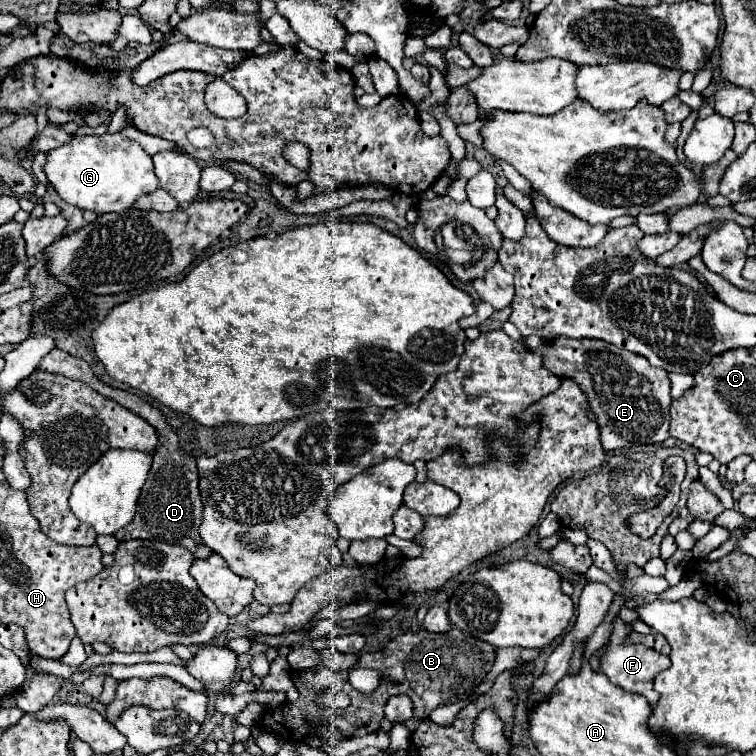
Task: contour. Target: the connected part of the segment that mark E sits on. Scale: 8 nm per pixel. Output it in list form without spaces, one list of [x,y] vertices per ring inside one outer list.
[[[557,337],[549,347],[543,347],[543,365],[557,377],[569,377],[581,387],[597,415],[605,451],[663,443],[669,437],[669,377],[667,371],[651,367],[645,357],[619,351],[601,339]]]

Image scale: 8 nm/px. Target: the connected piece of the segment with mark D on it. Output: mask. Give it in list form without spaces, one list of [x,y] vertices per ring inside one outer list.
[[[53,349],[41,363],[39,369],[55,373],[55,375],[63,375],[69,379],[77,379],[83,381],[87,385],[91,385],[91,389],[95,389],[97,393],[117,401],[119,405],[127,407],[129,411],[135,411],[149,423],[153,423],[157,437],[159,437],[159,445],[153,453],[153,467],[149,471],[147,483],[141,489],[139,501],[137,501],[137,513],[131,521],[131,525],[119,529],[119,533],[115,535],[119,541],[127,541],[127,539],[155,539],[155,541],[163,541],[163,543],[173,543],[173,545],[181,545],[185,549],[189,549],[197,559],[207,559],[211,555],[211,549],[201,541],[199,535],[199,525],[201,525],[201,515],[203,515],[203,503],[201,503],[201,495],[199,495],[199,473],[197,473],[197,461],[193,455],[187,455],[185,451],[181,451],[177,435],[173,431],[173,427],[163,419],[161,411],[153,405],[149,405],[147,401],[139,399],[133,393],[121,391],[121,389],[113,389],[109,385],[105,385],[103,381],[99,381],[91,367],[83,361],[77,359],[61,349]]]

